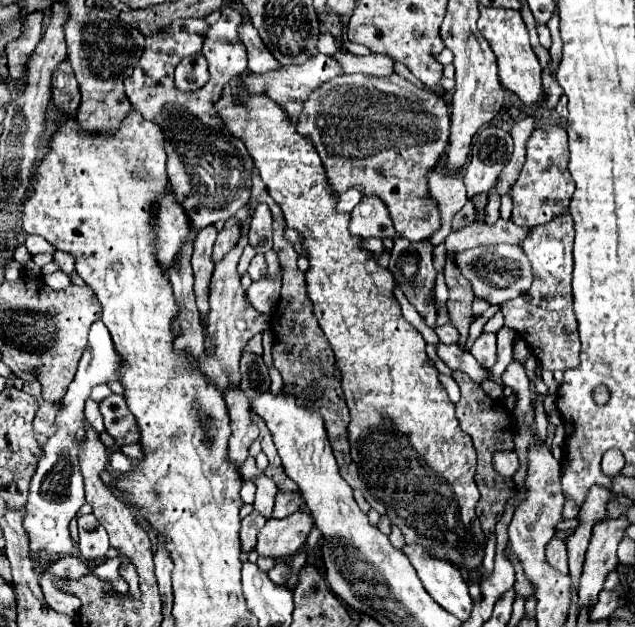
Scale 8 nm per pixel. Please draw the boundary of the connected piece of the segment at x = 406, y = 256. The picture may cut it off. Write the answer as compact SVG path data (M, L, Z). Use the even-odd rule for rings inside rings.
M397 237L393 251L391 251L391 261L389 261L389 271L393 273L399 289L405 293L405 297L409 299L409 303L417 309L417 313L425 319L425 323L429 327L435 327L435 319L437 319L437 307L435 307L435 269L433 269L433 255L431 255L431 245L429 241L425 243L409 243L407 239ZM405 267L413 267L413 275L405 275Z

